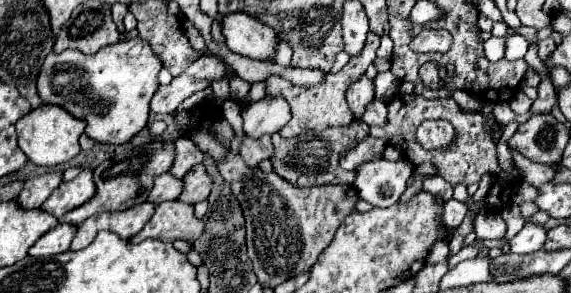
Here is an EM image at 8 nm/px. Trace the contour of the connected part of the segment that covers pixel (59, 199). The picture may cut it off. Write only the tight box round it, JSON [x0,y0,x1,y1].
[41,170,95,218]

